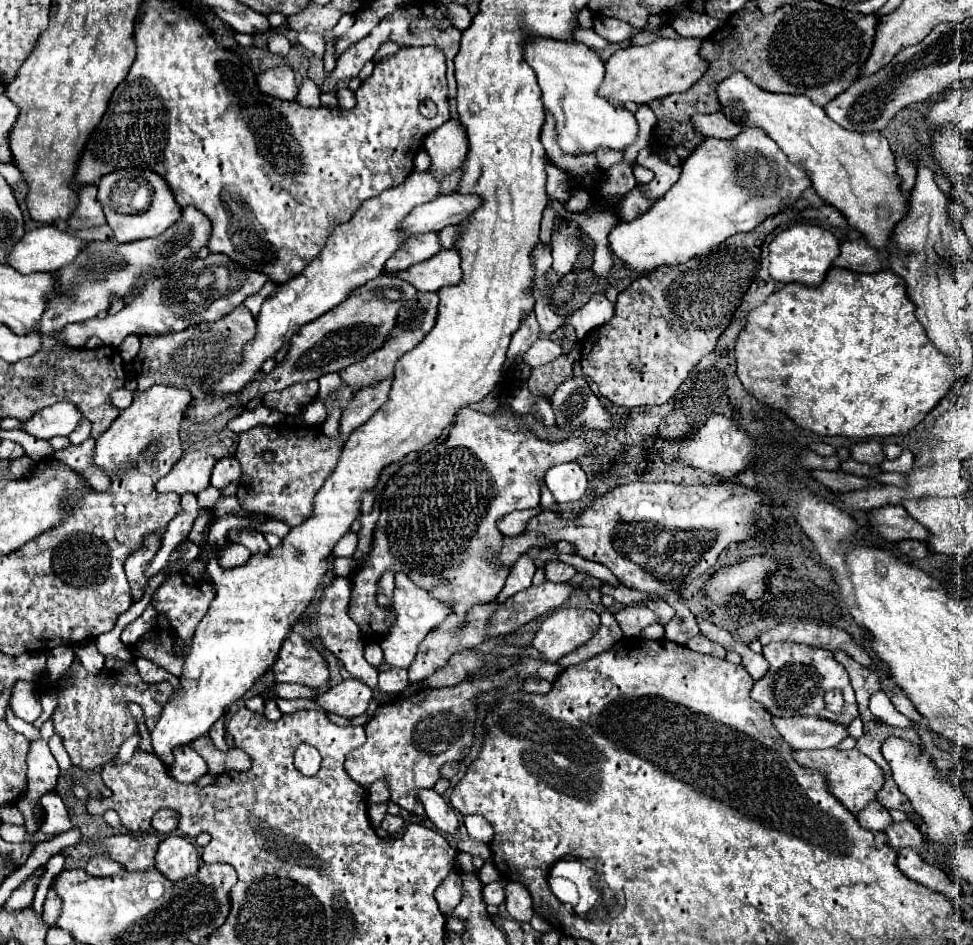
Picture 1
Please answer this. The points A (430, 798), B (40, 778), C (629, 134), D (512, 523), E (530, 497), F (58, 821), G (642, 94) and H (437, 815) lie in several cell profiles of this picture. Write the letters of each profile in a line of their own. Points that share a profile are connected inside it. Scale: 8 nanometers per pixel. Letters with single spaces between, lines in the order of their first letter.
A H
B
C
D
E
F
G

